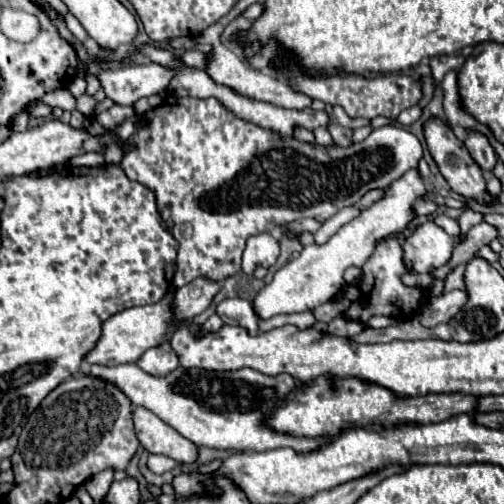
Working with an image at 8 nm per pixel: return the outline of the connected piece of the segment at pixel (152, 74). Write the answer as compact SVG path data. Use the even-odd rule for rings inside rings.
M143 63L125 65L119 69L101 69L97 77L109 99L119 105L131 105L141 97L151 97L167 89L173 73L175 71L169 67L157 63Z

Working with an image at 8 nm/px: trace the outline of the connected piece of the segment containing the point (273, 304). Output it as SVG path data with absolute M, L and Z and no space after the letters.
M417 169L405 173L405 177L397 179L393 185L387 187L387 195L373 203L371 207L363 209L357 219L343 225L325 245L309 245L291 259L285 267L281 267L271 283L267 283L253 299L253 311L261 321L271 319L275 315L289 315L289 313L303 313L311 311L325 301L331 301L339 291L347 285L343 278L343 271L351 265L361 267L371 253L375 251L375 241L387 237L391 233L407 229L407 223L413 219L413 205L417 199L425 195L425 185Z

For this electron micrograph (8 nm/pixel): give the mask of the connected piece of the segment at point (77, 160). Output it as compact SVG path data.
M87 153L87 155L77 155L71 159L71 165L75 167L101 167L105 163L103 153Z

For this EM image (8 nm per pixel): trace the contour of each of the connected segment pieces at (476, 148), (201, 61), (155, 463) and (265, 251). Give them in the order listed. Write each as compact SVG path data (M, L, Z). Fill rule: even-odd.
M469 131L467 133L467 139L465 139L465 147L469 149L471 157L475 159L475 163L485 171L485 173L491 173L495 163L497 163L497 155L493 151L493 147L489 145L487 137L483 137L481 133L477 131Z
M193 49L193 51L185 51L183 57L181 57L181 61L187 63L187 65L191 65L191 67L205 69L205 65L207 65L207 55L201 53L201 51L195 51L195 49Z
M149 454L147 465L152 472L166 472L174 469L178 463L167 456Z
M259 233L249 237L245 245L241 269L243 273L253 275L257 267L271 267L277 261L277 257L279 257L279 241L267 233Z

